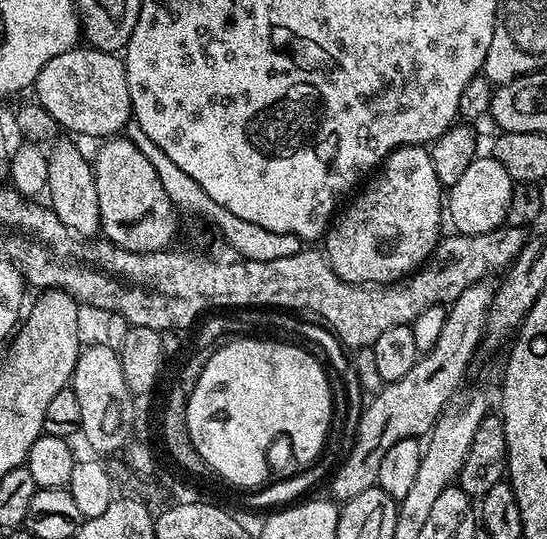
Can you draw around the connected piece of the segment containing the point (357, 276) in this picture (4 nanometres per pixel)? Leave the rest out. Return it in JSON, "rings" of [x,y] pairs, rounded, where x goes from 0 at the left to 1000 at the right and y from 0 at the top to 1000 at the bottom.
{"rings":[[[755,269],[751,273],[726,273],[724,278],[717,280],[706,293],[702,293],[702,301],[693,312],[691,323],[686,330],[687,328],[687,340],[676,341],[675,347],[669,349],[636,386],[631,388],[629,401],[625,401],[622,408],[616,404],[612,412],[601,419],[589,443],[589,453],[592,451],[589,466],[598,479],[601,492],[611,499],[611,506],[618,506],[618,514],[625,514],[625,521],[633,521],[634,525],[717,529],[726,521],[737,519],[740,514],[751,512],[755,505],[773,495],[775,490],[790,479],[790,468],[795,466],[797,453],[808,436],[808,430],[804,430],[804,399],[808,406],[808,349],[801,336],[801,328],[793,321],[790,291],[781,271]]]}

